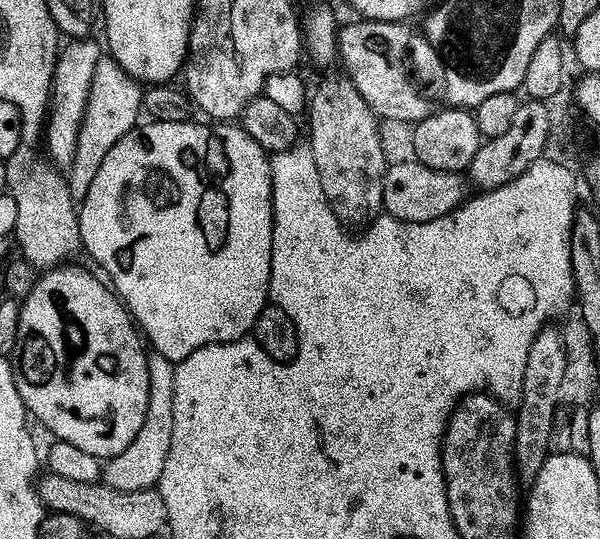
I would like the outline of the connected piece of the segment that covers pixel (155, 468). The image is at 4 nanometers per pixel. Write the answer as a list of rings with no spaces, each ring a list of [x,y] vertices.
[[[151,349],[147,353],[148,360],[148,404],[144,424],[140,424],[140,432],[114,458],[104,466],[105,485],[113,490],[148,490],[158,485],[158,477],[164,472],[164,460],[168,460],[170,441],[172,440],[172,424],[174,423],[174,397],[176,396],[175,363],[170,362],[160,352]]]

